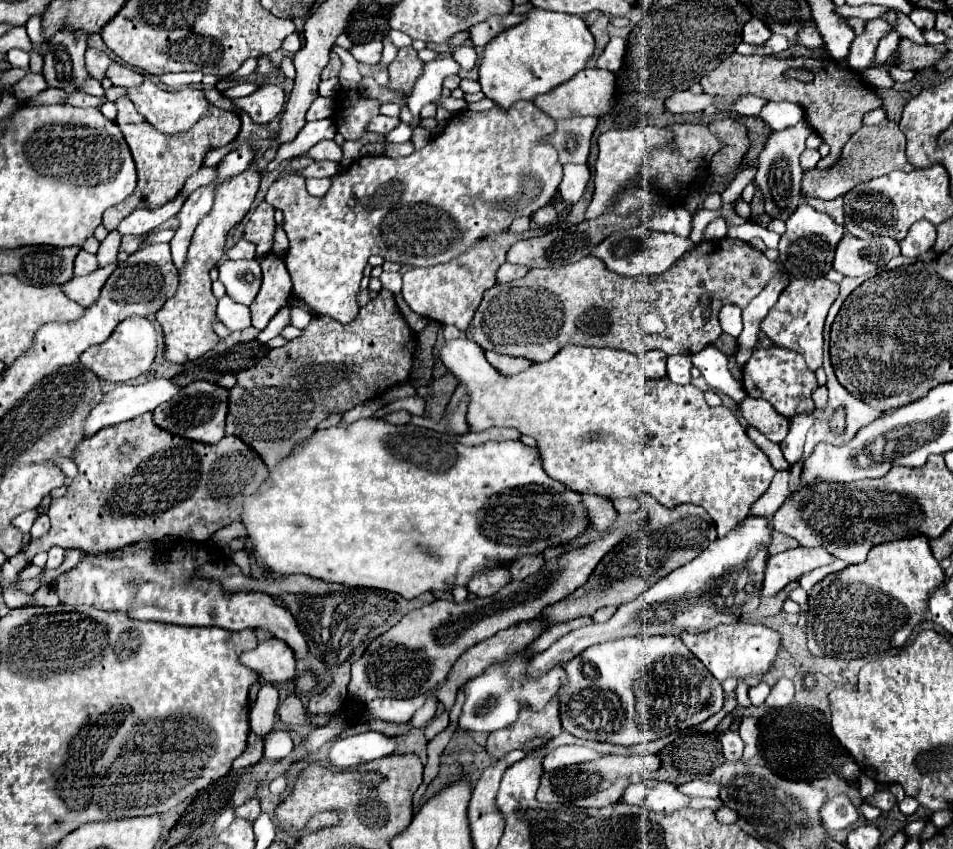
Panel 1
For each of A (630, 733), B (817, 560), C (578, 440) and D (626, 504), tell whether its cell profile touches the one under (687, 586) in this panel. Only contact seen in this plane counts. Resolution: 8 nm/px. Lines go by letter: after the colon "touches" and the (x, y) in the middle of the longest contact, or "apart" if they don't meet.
A: touches (621, 637)
B: touches (763, 576)
C: touches (734, 528)
D: apart

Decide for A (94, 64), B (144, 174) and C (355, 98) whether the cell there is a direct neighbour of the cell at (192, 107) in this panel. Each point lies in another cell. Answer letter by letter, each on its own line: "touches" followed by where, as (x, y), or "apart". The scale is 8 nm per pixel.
A: apart
B: touches (157, 129)
C: apart

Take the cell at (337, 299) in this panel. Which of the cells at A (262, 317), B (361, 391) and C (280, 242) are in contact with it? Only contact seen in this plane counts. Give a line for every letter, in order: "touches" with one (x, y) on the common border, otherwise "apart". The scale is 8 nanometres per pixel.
A: touches (288, 275)
B: touches (336, 320)
C: touches (287, 240)

